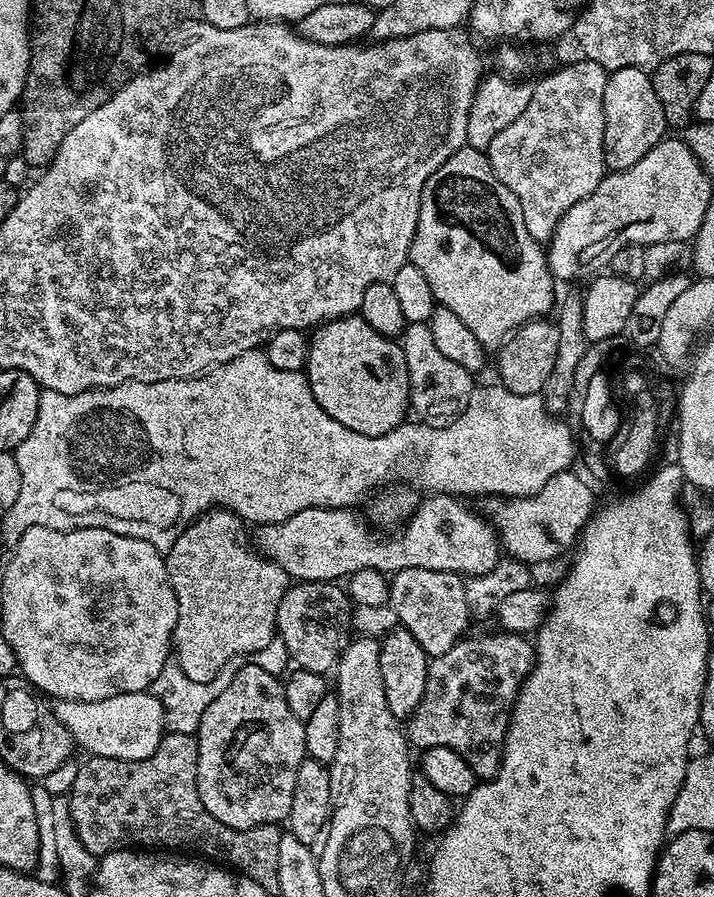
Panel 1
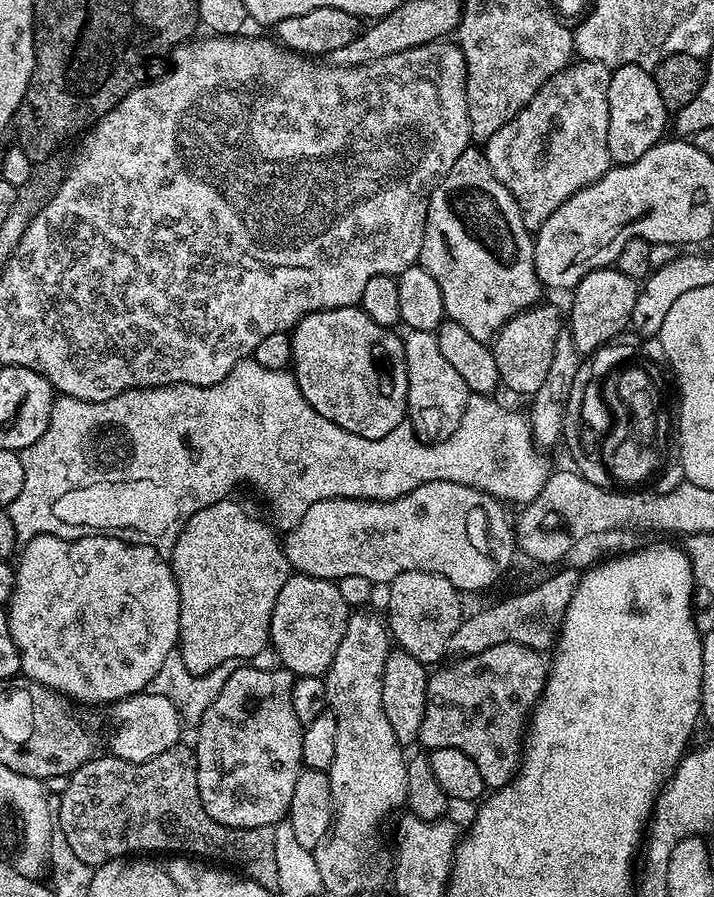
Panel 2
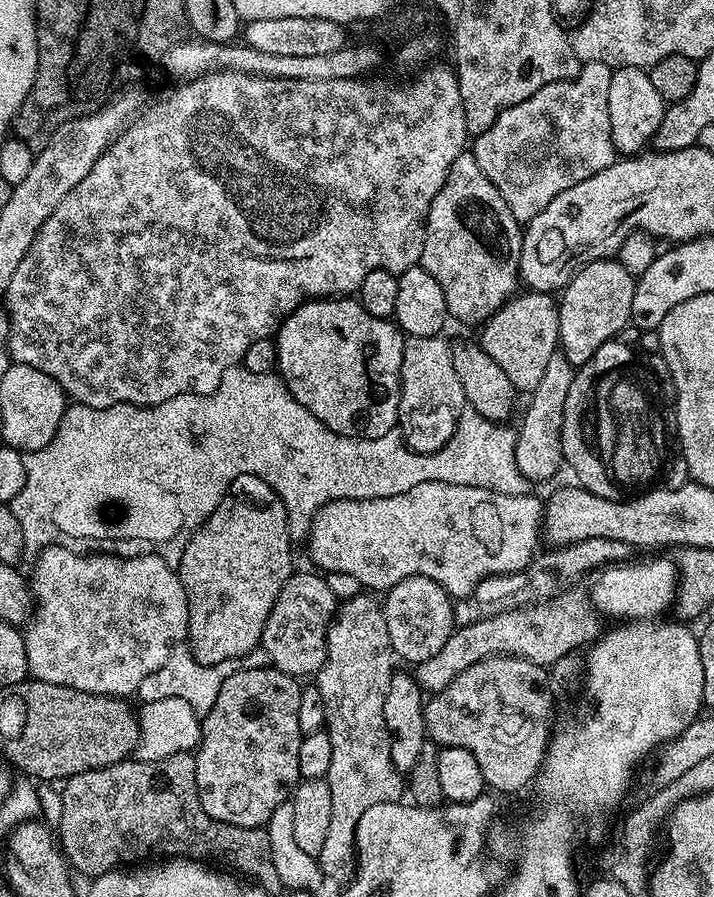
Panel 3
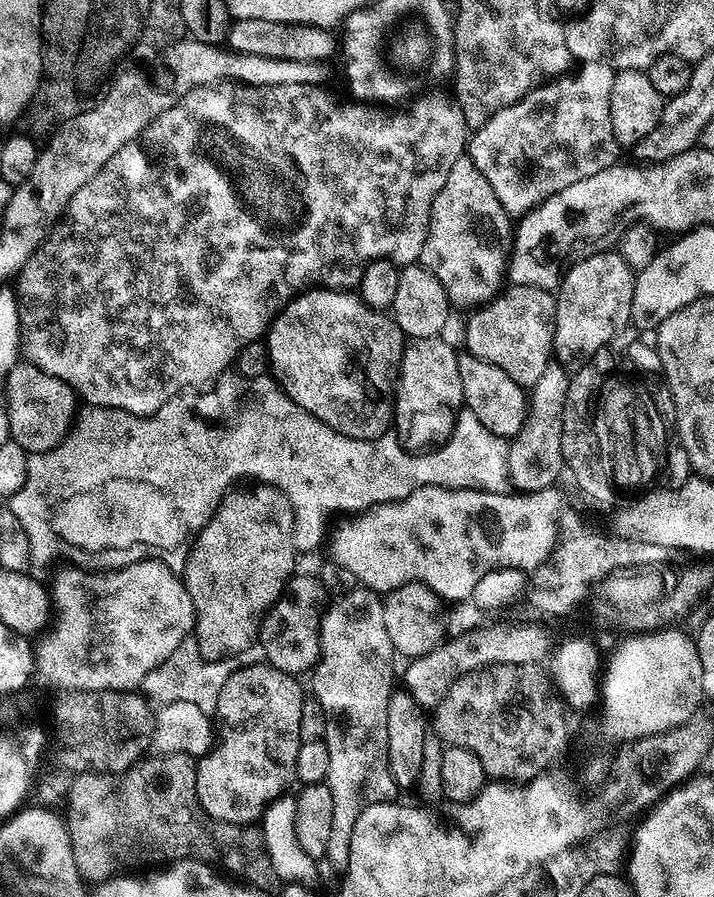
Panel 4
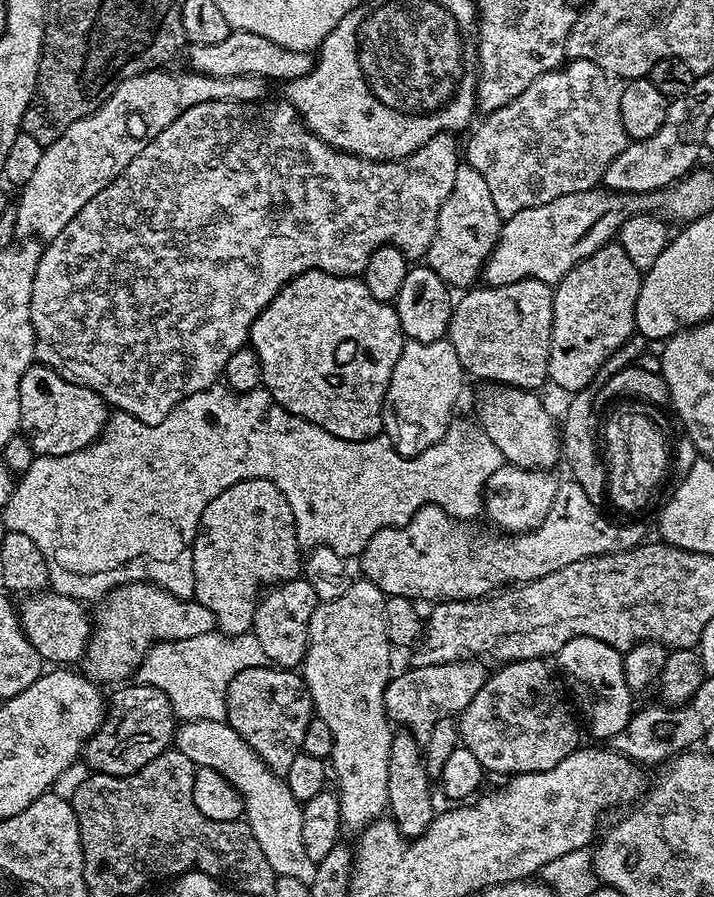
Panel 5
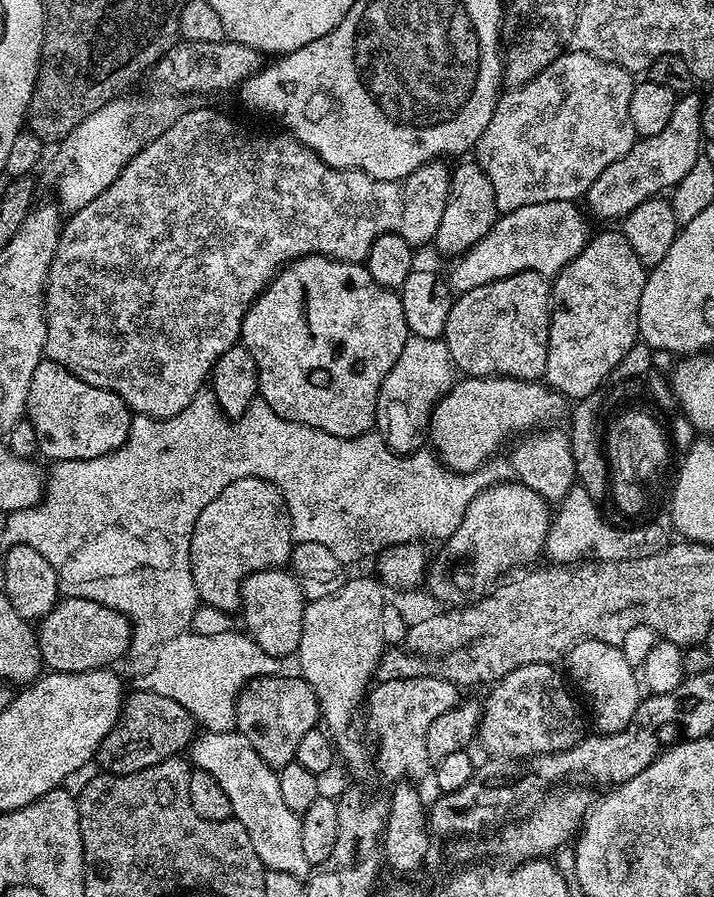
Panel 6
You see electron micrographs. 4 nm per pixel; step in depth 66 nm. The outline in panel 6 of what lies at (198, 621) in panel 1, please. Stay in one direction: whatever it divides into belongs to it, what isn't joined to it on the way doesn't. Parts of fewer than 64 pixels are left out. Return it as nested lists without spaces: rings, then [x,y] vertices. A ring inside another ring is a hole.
[[[253,476],[242,478],[238,482],[230,482],[230,486],[226,486],[226,490],[222,490],[222,494],[218,494],[218,498],[214,498],[214,502],[207,504],[202,510],[202,514],[198,514],[198,522],[194,522],[194,534],[190,538],[190,562],[192,563],[192,573],[194,574],[194,586],[198,590],[201,601],[210,608],[217,608],[229,614],[239,613],[242,608],[240,605],[240,591],[244,585],[244,579],[251,572],[261,572],[267,568],[283,569],[292,559],[293,547],[292,519],[288,513],[288,503],[284,501],[284,495],[280,490],[275,488],[269,480],[259,480]]]

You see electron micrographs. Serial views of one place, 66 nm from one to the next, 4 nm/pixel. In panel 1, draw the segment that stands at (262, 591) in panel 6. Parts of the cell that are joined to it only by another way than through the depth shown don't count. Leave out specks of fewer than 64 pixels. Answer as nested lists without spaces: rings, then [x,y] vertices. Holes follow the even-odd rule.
[[[306,580],[297,581],[283,595],[279,603],[278,618],[276,619],[277,637],[283,642],[288,657],[296,662],[299,669],[310,670],[311,673],[327,675],[335,669],[335,664],[352,638],[352,611],[354,606],[350,601],[347,591],[333,581]]]

